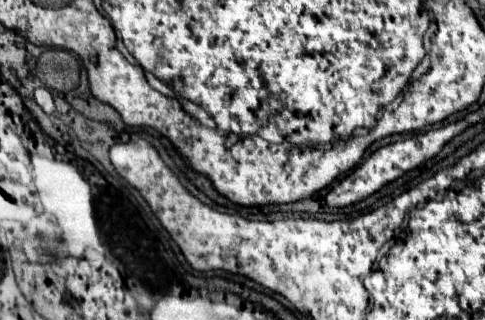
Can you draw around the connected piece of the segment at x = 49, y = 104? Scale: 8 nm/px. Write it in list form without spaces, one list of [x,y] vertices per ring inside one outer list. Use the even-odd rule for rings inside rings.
[[[36,89],[34,91],[34,101],[48,113],[48,115],[52,115],[54,113],[54,99],[52,99],[52,93],[48,91],[48,89]]]

